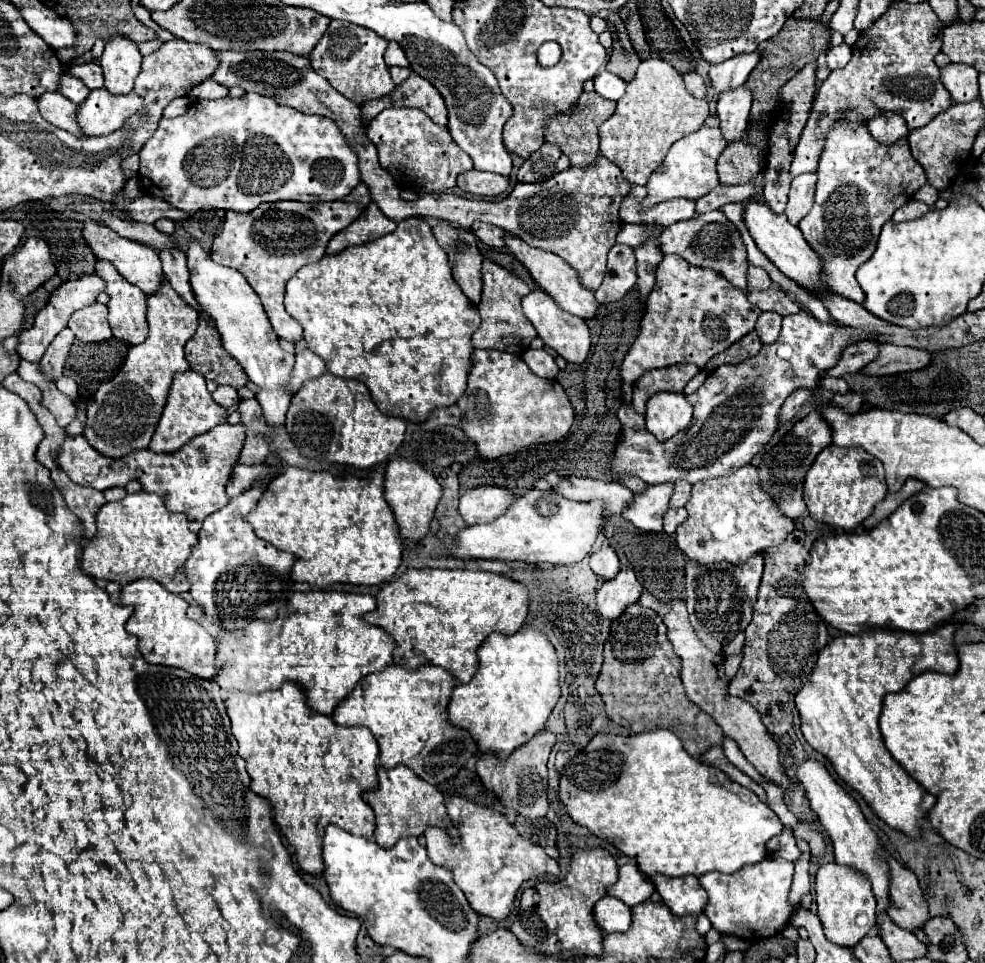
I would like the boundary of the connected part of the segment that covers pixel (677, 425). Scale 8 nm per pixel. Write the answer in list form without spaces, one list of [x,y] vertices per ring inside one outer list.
[[[656,393],[646,405],[646,429],[658,439],[668,441],[692,421],[692,405],[682,393]]]

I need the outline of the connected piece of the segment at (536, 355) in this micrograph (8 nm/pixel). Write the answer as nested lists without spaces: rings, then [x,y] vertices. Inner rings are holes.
[[[528,349],[522,359],[528,363],[528,367],[538,375],[538,377],[546,377],[546,379],[554,379],[558,375],[558,365],[555,359],[550,357],[544,349]]]

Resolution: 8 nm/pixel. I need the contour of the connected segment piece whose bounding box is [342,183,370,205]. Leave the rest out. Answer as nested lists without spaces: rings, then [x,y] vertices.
[[[360,183],[360,185],[356,185],[356,187],[350,191],[350,195],[346,195],[342,201],[356,201],[356,203],[368,205],[368,203],[370,203],[370,193],[368,193],[366,185]]]

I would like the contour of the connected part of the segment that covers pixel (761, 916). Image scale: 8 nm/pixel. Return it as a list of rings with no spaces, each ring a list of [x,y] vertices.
[[[766,857],[758,861],[758,865],[746,865],[746,869],[730,875],[710,871],[700,877],[702,887],[708,893],[708,905],[704,913],[710,919],[712,927],[724,935],[736,935],[750,943],[772,937],[788,925],[794,909],[788,903],[792,875],[794,865],[778,857]]]

